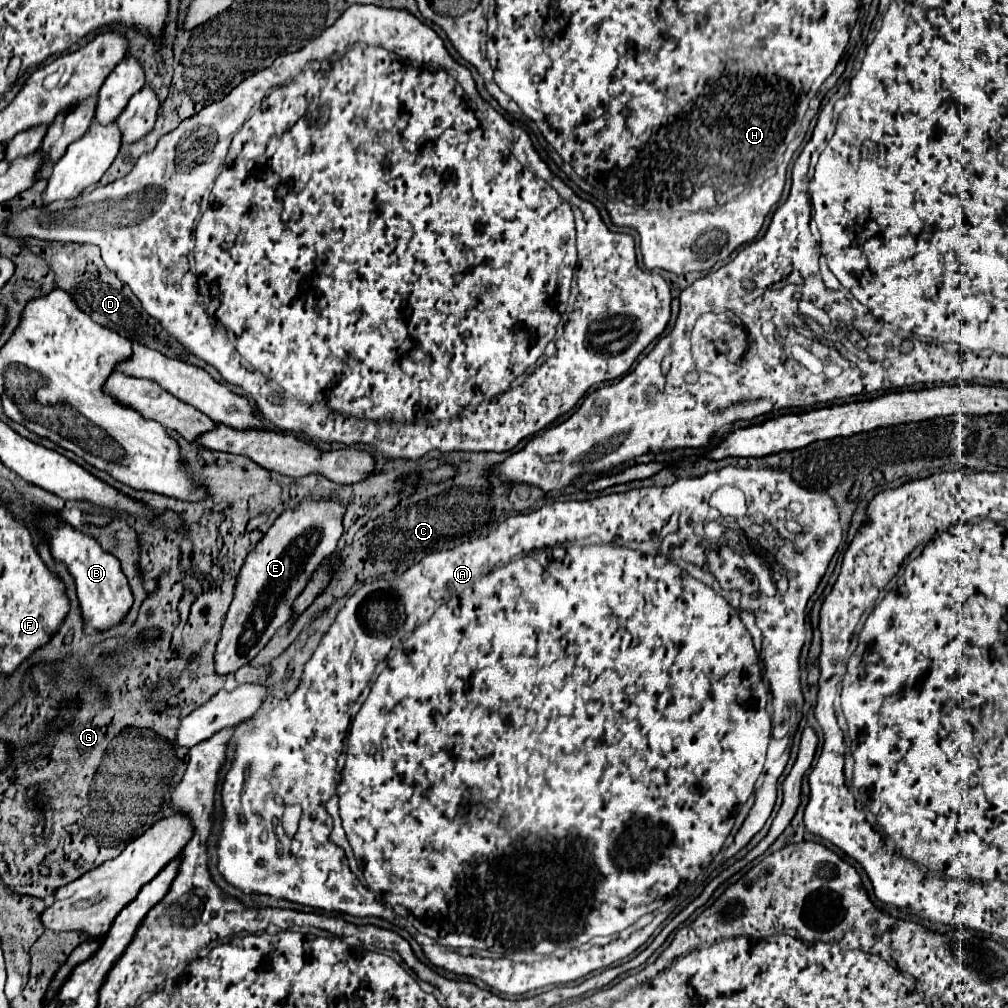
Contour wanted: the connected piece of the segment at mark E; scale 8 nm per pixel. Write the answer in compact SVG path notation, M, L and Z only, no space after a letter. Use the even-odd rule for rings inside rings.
M306 498L298 508L286 510L276 518L268 534L246 556L214 654L218 674L232 674L250 662L270 642L278 626L290 622L292 614L300 614L308 602L312 604L320 588L324 588L324 580L328 580L328 576L324 576L322 560L326 560L336 548L342 532L342 516L344 506L340 502ZM294 602L296 606L292 610Z

